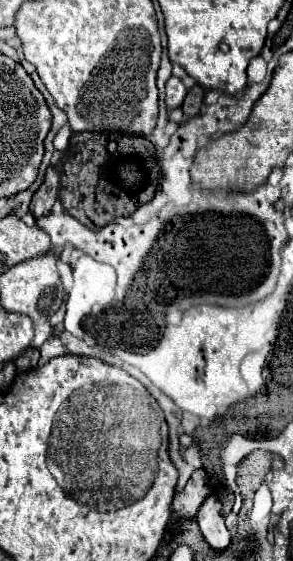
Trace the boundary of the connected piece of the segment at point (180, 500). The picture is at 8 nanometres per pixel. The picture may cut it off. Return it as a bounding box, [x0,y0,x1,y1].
[173,470,209,518]

